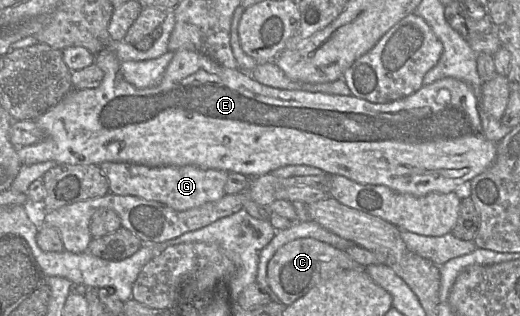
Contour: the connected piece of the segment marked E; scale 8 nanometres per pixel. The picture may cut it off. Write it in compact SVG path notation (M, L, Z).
M108 48L95 55L94 63L104 72L101 84L93 89L72 89L56 106L35 120L43 133L43 139L33 145L17 148L17 154L22 165L32 165L45 161L54 161L56 164L94 164L98 166L103 162L129 162L148 167L194 165L201 169L240 173L249 178L270 173L286 165L309 165L317 167L325 173L341 175L358 183L385 185L400 193L423 196L431 192L449 193L454 191L460 184L471 181L475 176L487 170L495 161L497 154L497 143L488 140L483 133L476 95L466 82L455 78L443 78L430 85L423 85L415 93L398 100L387 103L372 103L353 95L332 95L269 87L251 78L250 73L224 67L210 57L188 49L177 50L160 82L153 87L144 89L138 89L124 79L120 69L120 60Z

